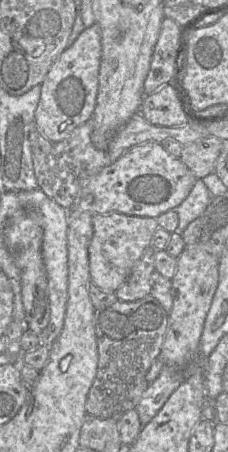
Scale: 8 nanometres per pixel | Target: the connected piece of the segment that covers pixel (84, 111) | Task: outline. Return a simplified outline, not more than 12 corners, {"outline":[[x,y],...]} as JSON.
{"outline":[[85,28],[41,84],[34,124],[50,142],[91,119],[101,29]]}

